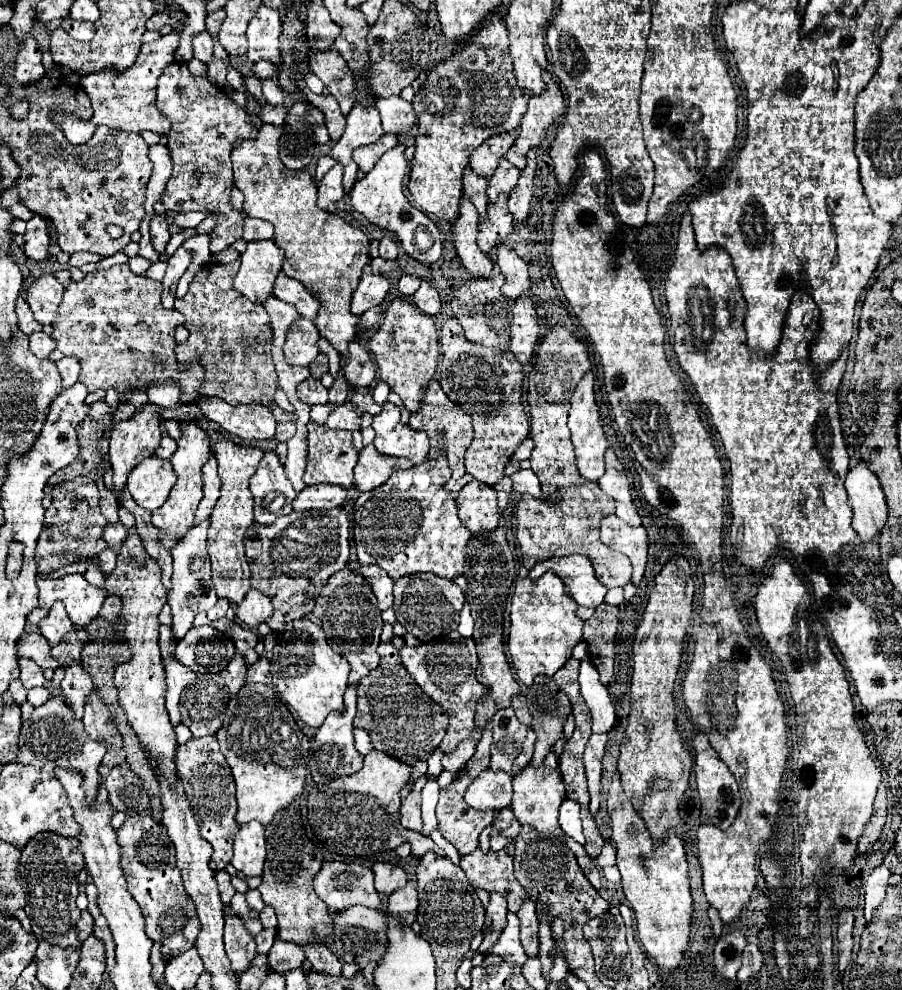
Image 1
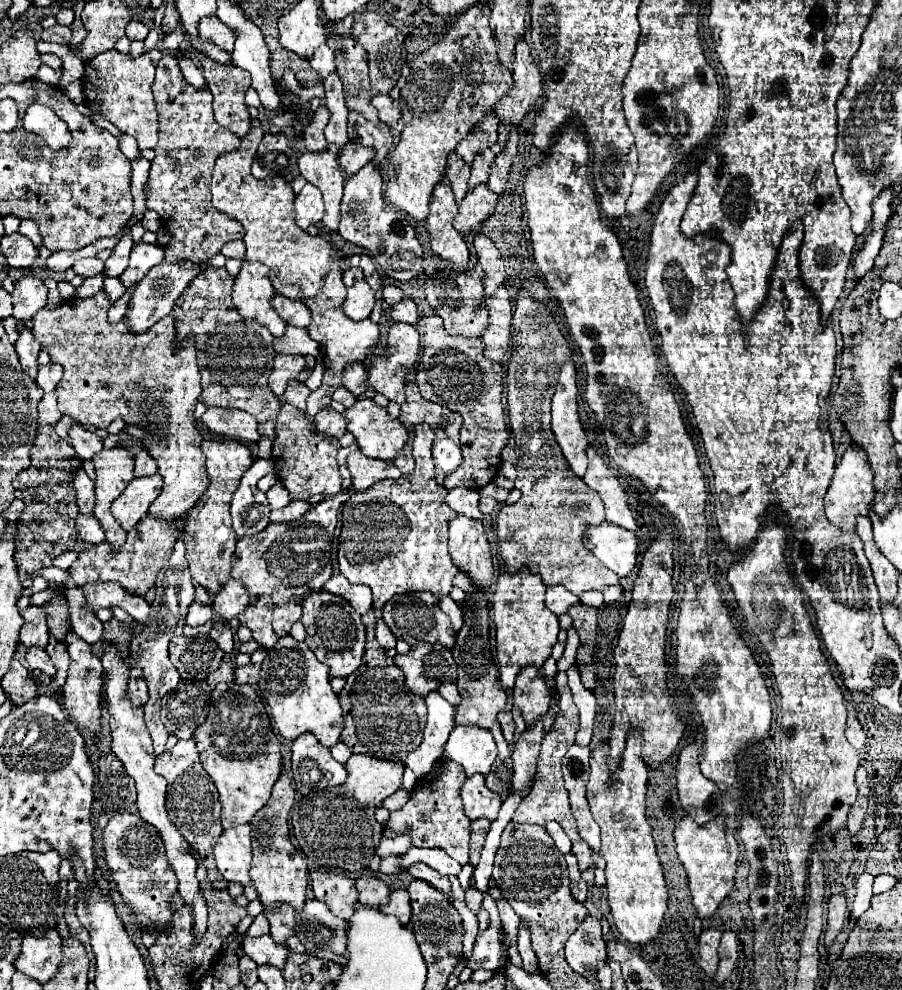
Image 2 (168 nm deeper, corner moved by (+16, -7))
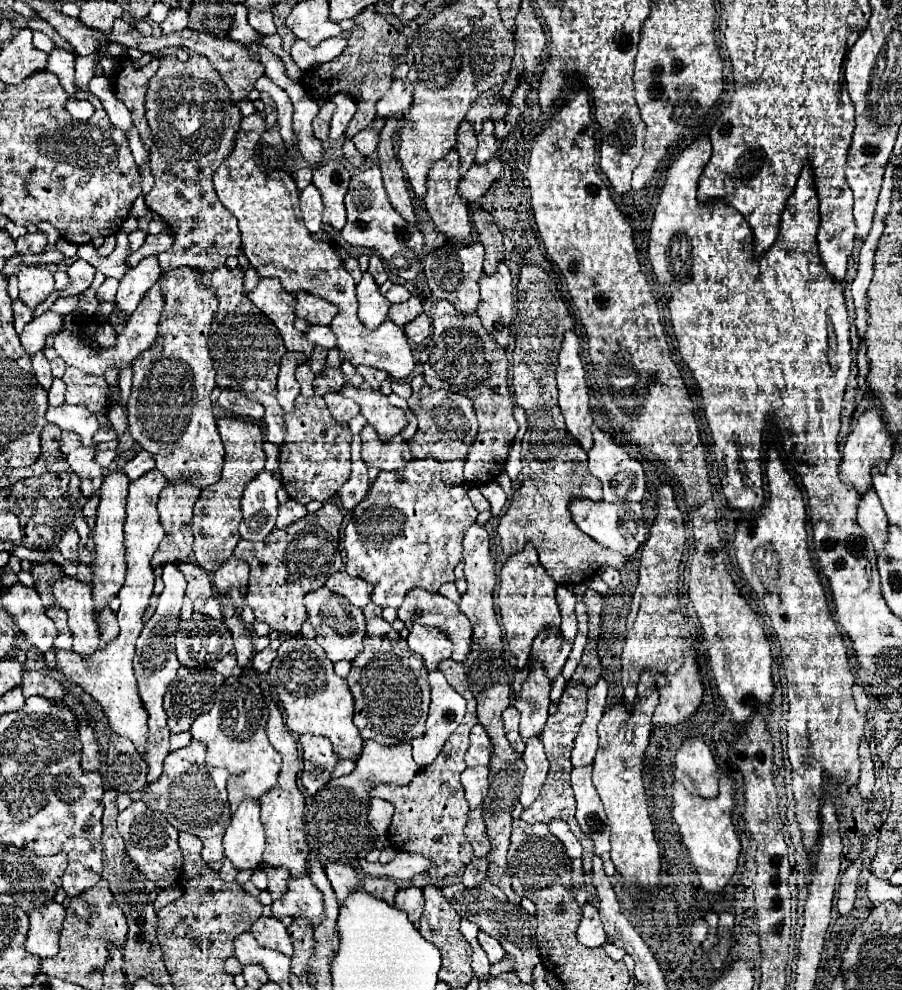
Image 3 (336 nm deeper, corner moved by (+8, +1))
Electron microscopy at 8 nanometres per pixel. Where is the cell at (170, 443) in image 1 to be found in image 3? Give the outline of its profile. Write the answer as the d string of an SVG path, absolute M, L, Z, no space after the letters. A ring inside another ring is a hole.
M142 450L140 454L136 454L136 456L124 466L124 472L126 472L126 476L128 476L130 480L136 480L138 476L142 476L142 474L146 474L148 470L154 470L154 468L156 468L156 460L152 458L150 452Z

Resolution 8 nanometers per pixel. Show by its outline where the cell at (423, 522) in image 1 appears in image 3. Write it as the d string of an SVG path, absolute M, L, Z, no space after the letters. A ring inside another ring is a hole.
M434 458L410 460L396 472L380 472L344 530L346 572L374 584L372 600L382 608L400 608L404 594L418 586L428 592L438 592L444 582L454 582L454 568L462 560L462 534L464 528L476 522L476 516L478 510L472 506L466 486L444 484L440 478L440 462Z

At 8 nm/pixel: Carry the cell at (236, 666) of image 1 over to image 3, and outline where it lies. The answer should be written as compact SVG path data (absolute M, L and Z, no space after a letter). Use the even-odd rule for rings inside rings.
M230 652L226 658L222 658L222 660L216 664L216 672L222 674L224 678L228 678L228 676L240 676L240 674L242 674L242 668L240 668L238 662L236 662L236 654Z

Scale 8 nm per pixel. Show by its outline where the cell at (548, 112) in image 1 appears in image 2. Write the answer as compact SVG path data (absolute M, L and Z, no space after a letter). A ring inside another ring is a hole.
M520 38L516 44L512 78L514 78L512 90L506 92L496 102L494 108L496 116L502 122L498 146L504 146L508 142L508 128L512 124L518 124L526 116L526 112L536 104L536 100L542 96L542 78L524 38Z

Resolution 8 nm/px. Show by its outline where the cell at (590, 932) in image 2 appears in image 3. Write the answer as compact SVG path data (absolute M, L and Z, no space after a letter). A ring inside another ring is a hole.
M592 904L582 906L582 920L578 926L578 942L584 944L586 948L596 948L606 942L606 932L604 932L604 924L600 920L600 912Z

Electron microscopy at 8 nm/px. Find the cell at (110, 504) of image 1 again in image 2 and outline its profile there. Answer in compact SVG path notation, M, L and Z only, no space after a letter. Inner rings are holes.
M82 466L78 468L78 474L74 476L72 484L76 488L76 502L78 502L80 512L92 514L92 510L94 510L94 480L90 480L86 476Z

